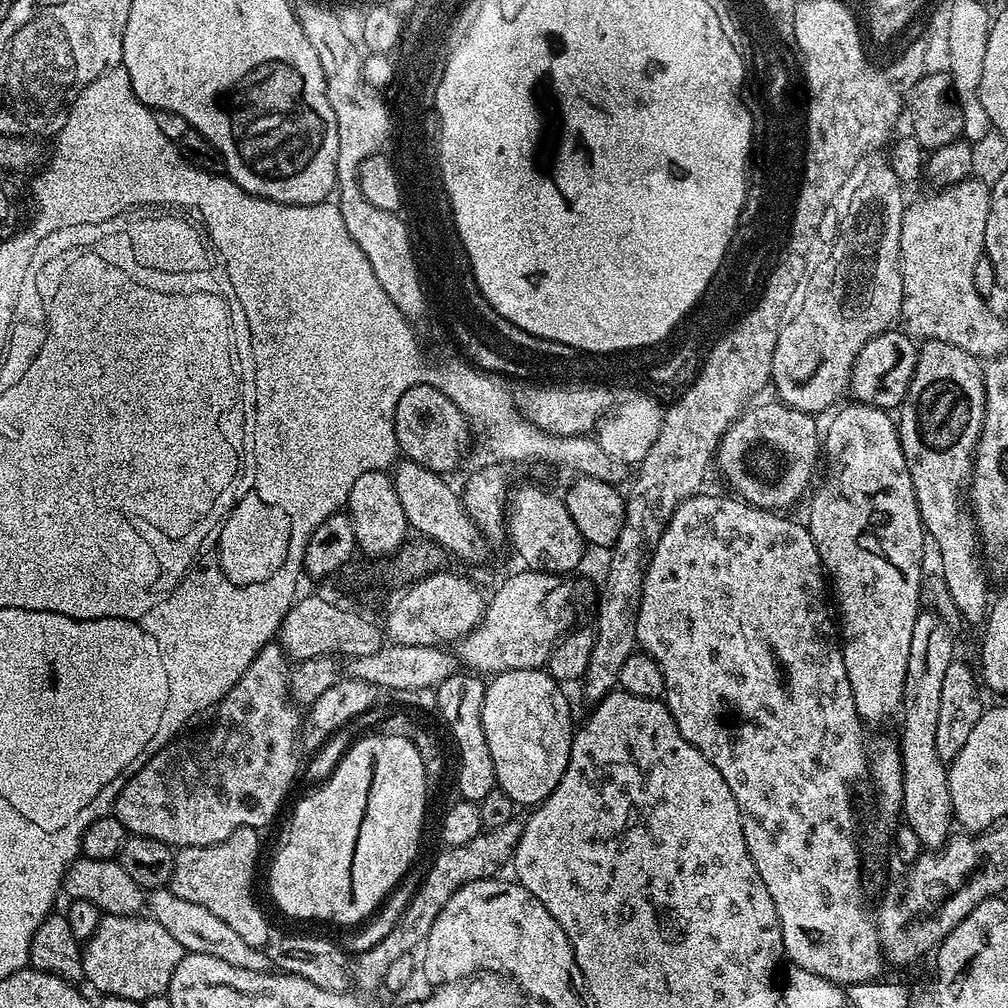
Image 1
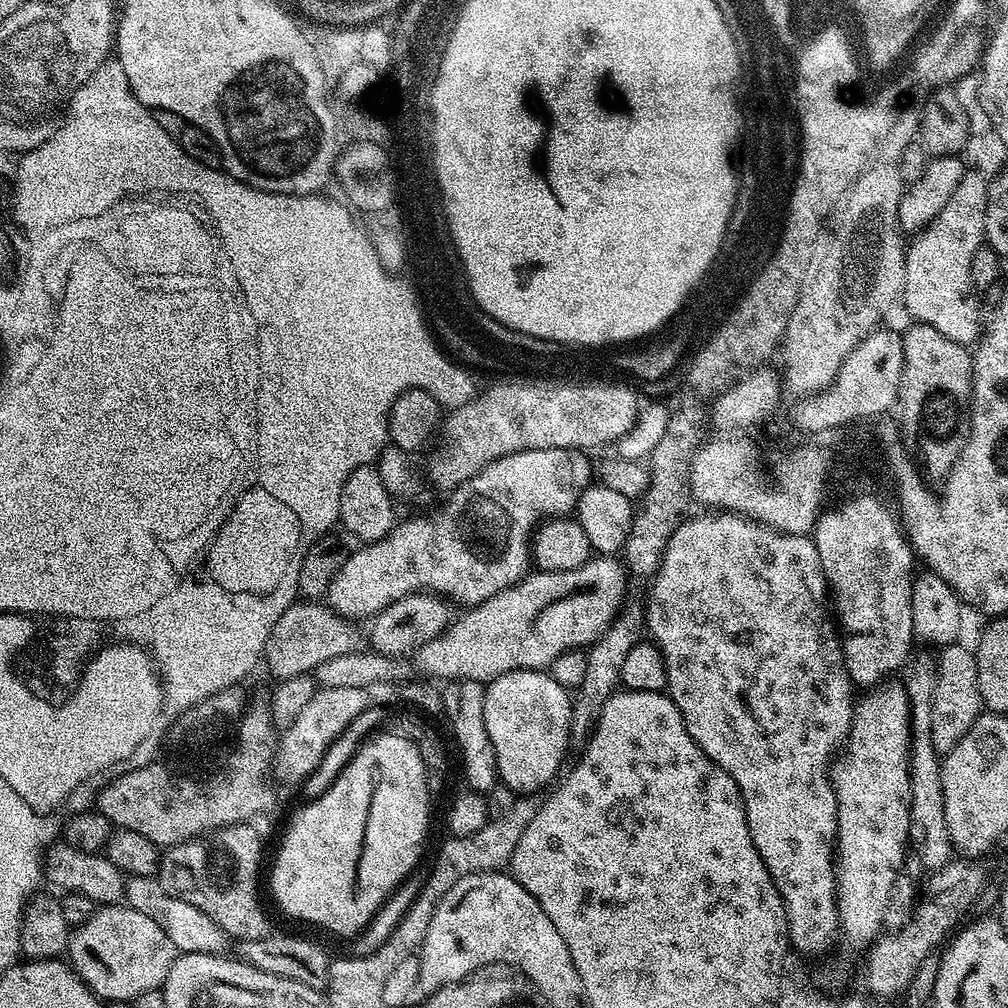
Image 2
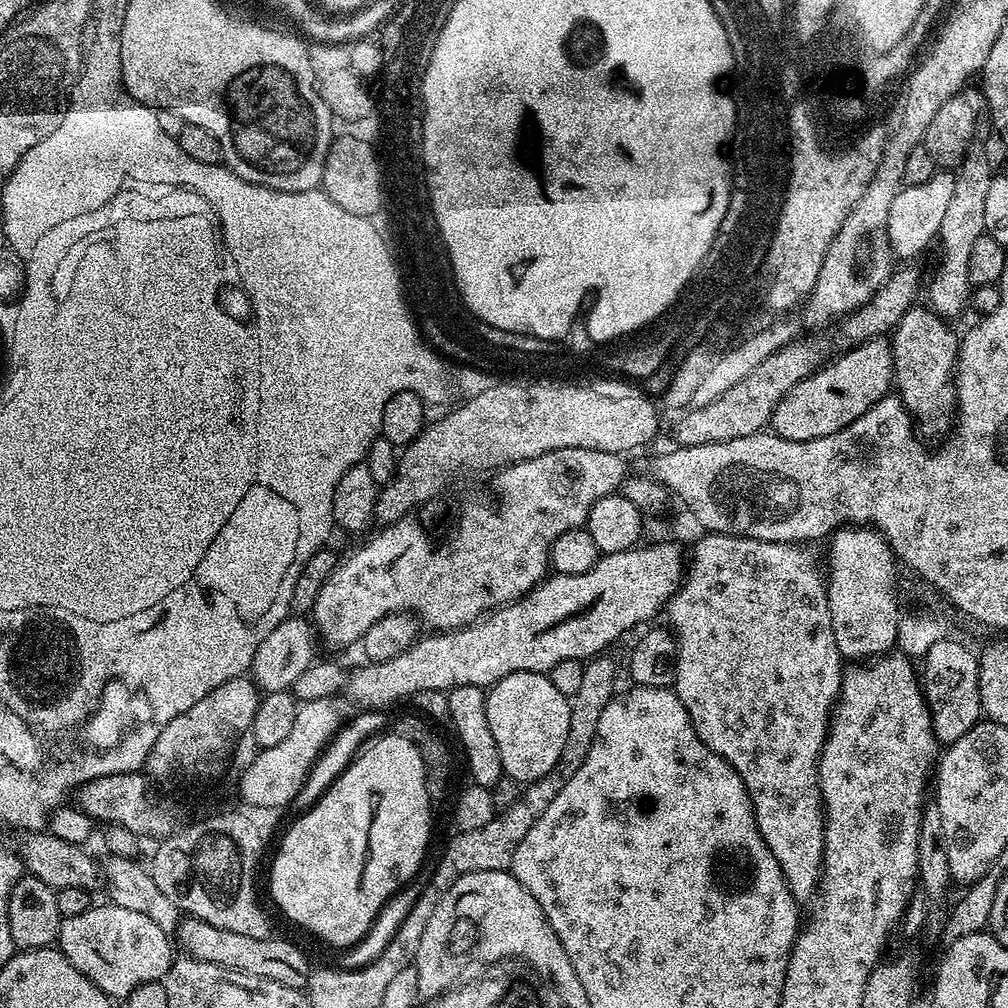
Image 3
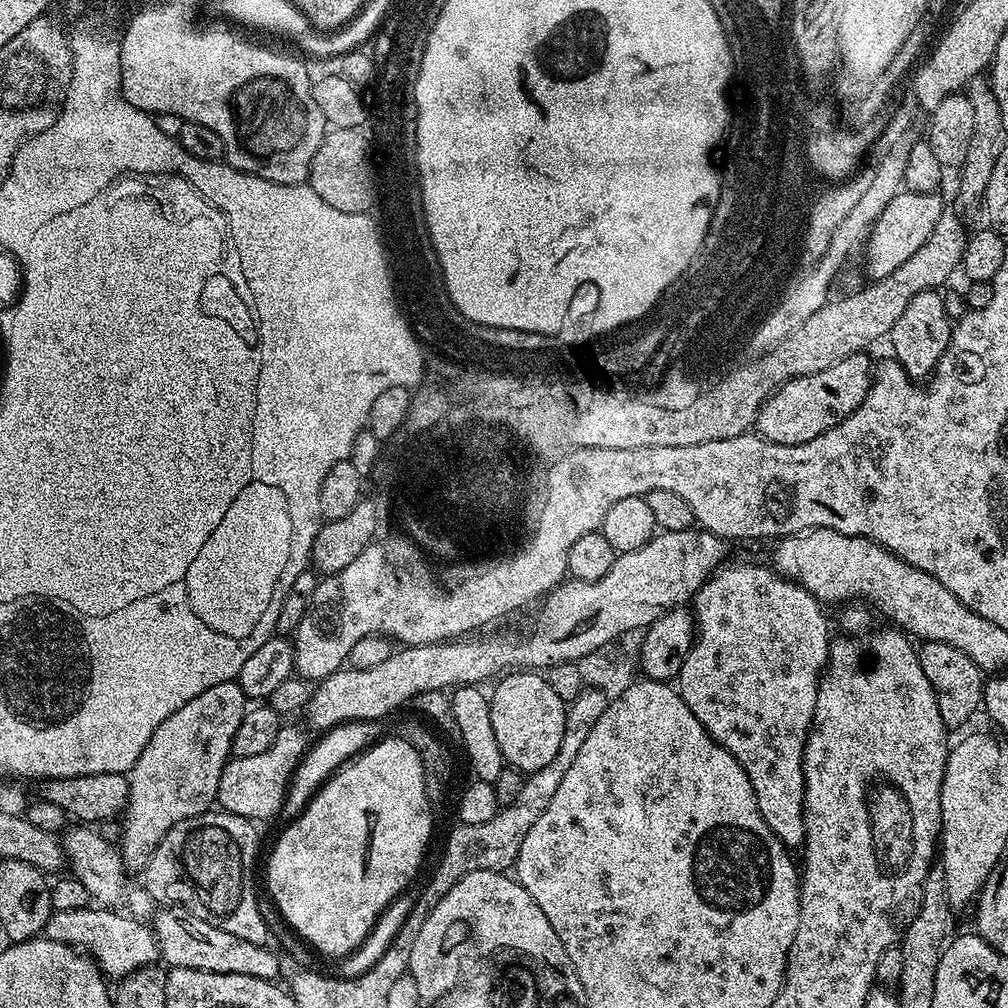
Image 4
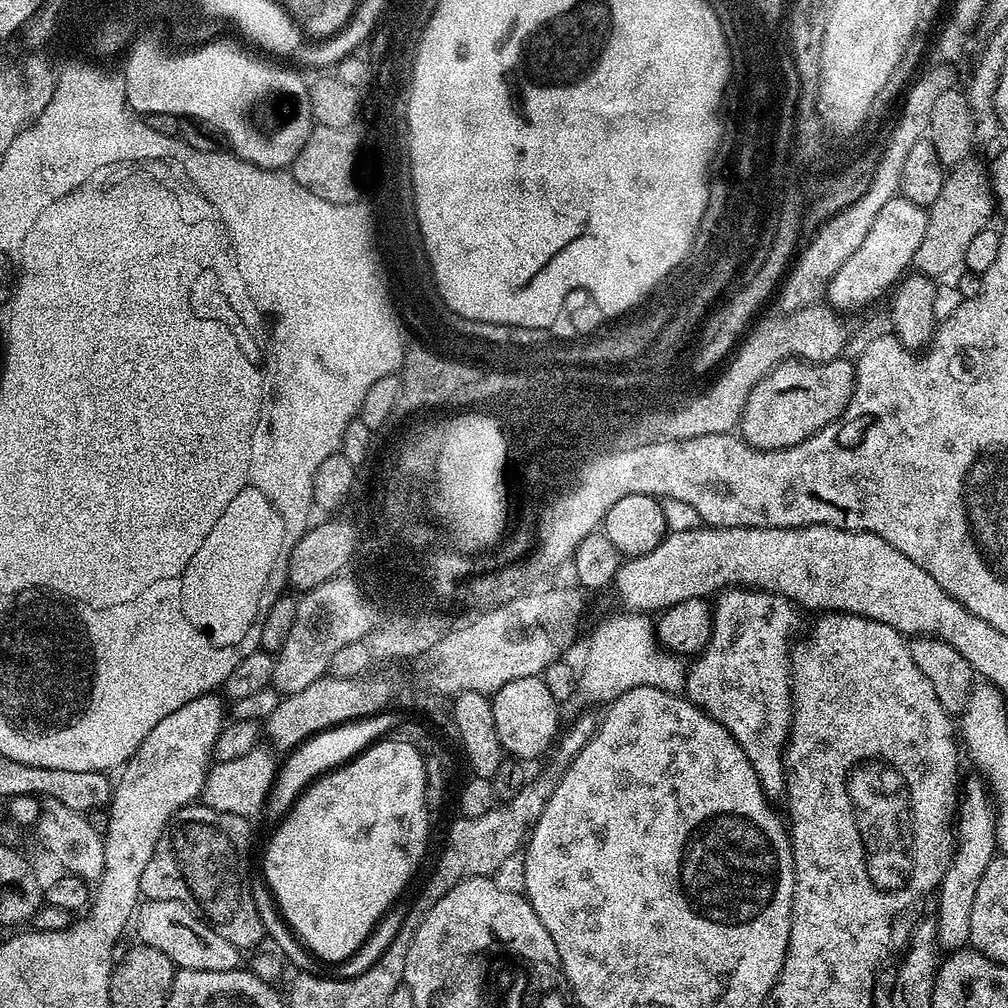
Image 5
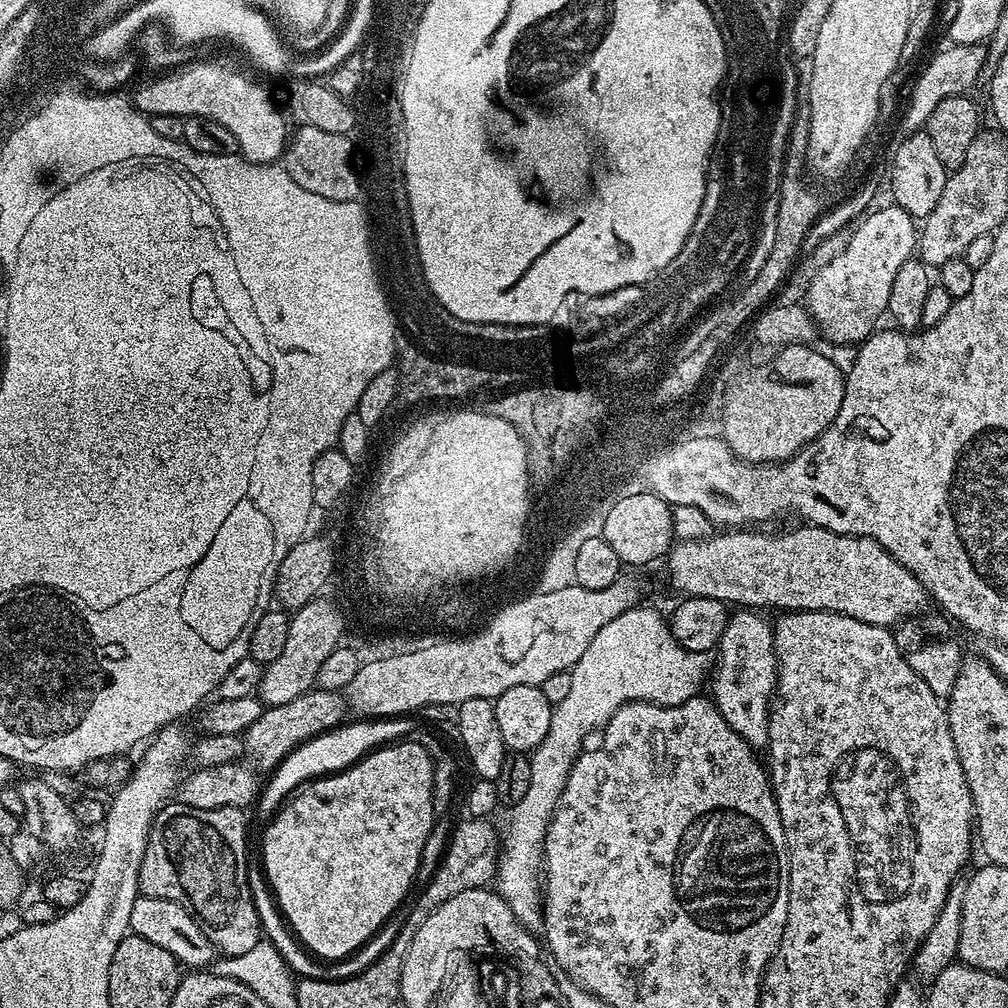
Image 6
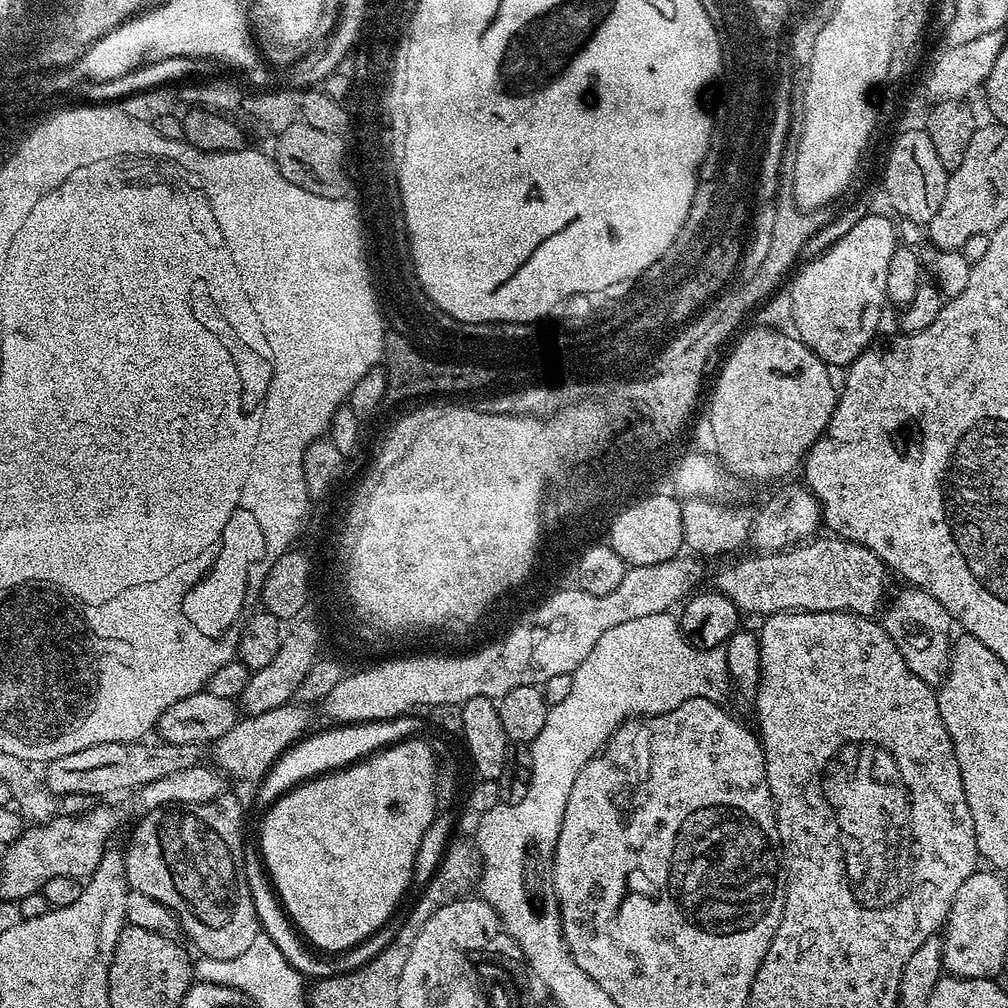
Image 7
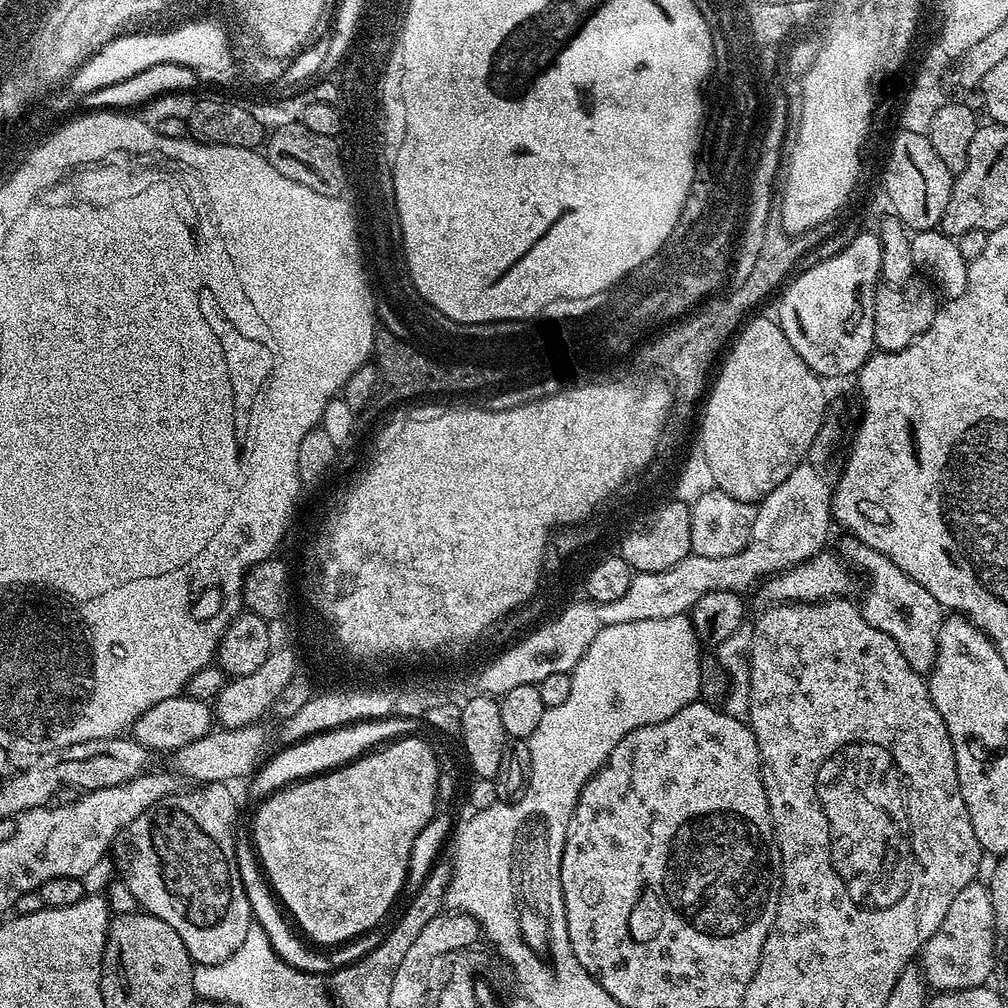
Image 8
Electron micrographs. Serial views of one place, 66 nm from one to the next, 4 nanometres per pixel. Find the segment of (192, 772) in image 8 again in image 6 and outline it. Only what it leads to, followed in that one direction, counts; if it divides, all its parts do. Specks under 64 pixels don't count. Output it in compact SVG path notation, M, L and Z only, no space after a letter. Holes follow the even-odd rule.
M313 687L310 692L303 692L294 698L294 702L282 702L282 706L273 708L265 707L261 717L242 733L247 759L257 760L261 773L271 773L299 744L305 744L307 740L337 727L345 719L344 712L346 703L341 693L317 687Z

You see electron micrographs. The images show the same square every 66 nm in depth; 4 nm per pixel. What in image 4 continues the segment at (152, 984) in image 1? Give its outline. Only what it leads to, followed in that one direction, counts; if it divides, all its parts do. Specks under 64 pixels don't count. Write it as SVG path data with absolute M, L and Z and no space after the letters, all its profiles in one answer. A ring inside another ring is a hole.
M89 906L82 910L55 910L46 922L43 935L54 942L71 944L91 956L105 977L123 978L134 970L157 963L159 942L153 929L143 919L107 906Z

